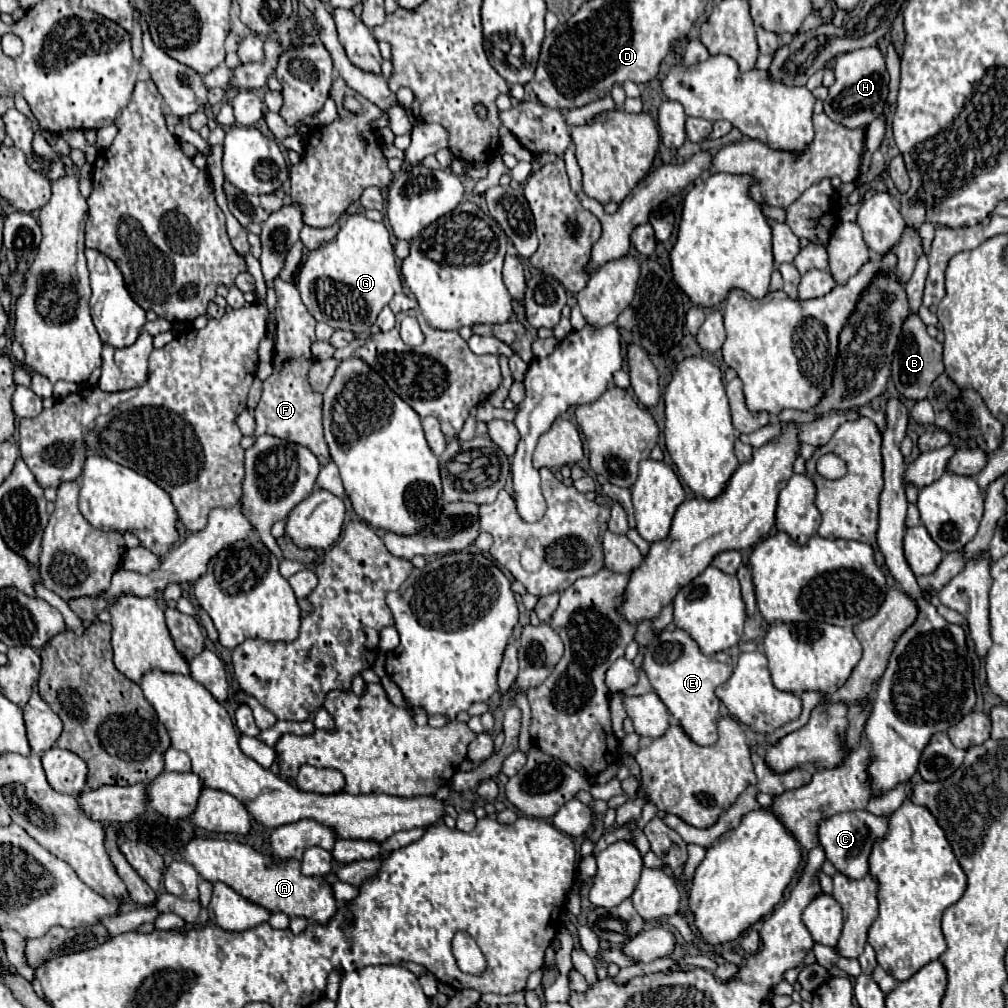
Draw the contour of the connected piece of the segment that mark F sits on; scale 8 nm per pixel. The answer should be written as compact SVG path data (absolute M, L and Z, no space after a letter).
M280 277L274 279L276 289L276 345L274 345L274 371L264 381L262 397L256 407L256 431L254 435L274 435L278 439L286 439L298 443L302 447L310 447L314 455L318 455L320 465L324 467L330 461L328 445L322 435L322 393L316 393L308 381L308 371L314 365L314 357L310 345L316 341L316 319L306 311L302 297L298 295L298 287L294 283L286 283Z

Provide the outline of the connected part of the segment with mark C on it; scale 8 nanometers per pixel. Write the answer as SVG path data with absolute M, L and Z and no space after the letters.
M850 811L826 819L818 829L818 839L826 851L826 859L836 867L836 871L842 871L842 875L850 875L850 879L862 879L868 873L868 855L872 843L880 839L886 829L888 817L876 817L868 811Z

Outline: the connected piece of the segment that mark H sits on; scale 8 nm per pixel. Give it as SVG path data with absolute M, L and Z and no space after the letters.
M864 47L856 51L848 51L836 57L834 63L836 81L830 85L830 95L824 101L824 113L844 127L864 129L868 127L880 113L888 93L888 71L884 65L884 55L878 47Z

